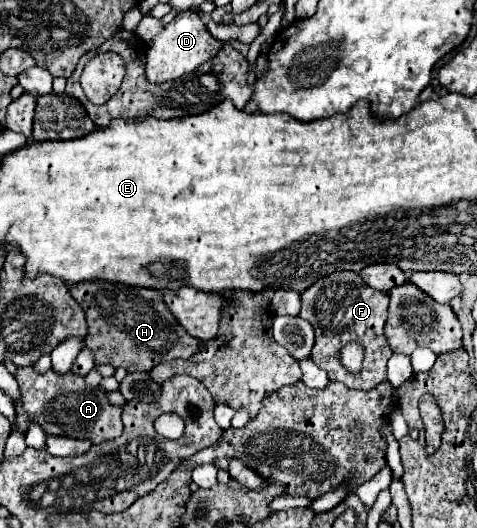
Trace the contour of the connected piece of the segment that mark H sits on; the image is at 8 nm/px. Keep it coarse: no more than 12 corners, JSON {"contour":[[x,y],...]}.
{"contour":[[71,284],[95,364],[149,372],[201,344],[161,290]]}

